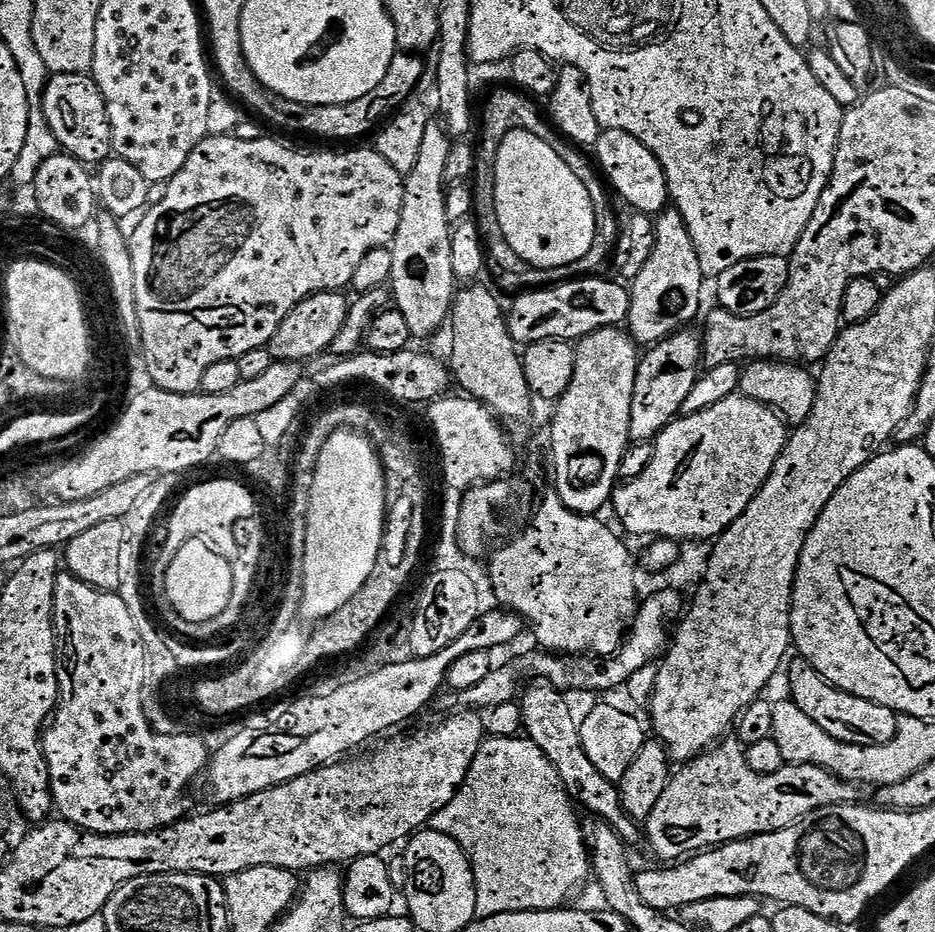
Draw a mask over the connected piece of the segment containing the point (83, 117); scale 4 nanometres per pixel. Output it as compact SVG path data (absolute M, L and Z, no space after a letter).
M78 73L53 75L44 90L43 107L54 138L67 155L82 161L86 166L99 166L113 155L106 102L102 98L102 90L98 90L91 75Z

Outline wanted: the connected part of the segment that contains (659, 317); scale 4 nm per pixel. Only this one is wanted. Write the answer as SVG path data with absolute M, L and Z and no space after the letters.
M675 208L659 213L656 221L654 250L641 274L631 281L626 328L640 346L651 346L676 331L687 327L698 314L706 277L694 249L693 239L686 230L685 220Z

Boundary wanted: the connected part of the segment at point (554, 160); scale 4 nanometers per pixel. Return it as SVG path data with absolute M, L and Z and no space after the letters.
M511 132L502 142L502 146L496 155L496 213L498 214L500 229L506 238L506 242L510 242L510 246L514 246L514 254L518 254L518 258L522 258L528 264L529 269L532 270L536 270L536 268L551 270L562 266L570 266L592 251L592 244L597 238L596 207L592 204L592 196L588 193L588 185L582 182L582 178L578 178L578 174L574 174L574 170L570 170L570 166L566 166L566 162L562 162L562 158L556 153L555 147L548 143L549 141L543 136L535 136L529 132Z

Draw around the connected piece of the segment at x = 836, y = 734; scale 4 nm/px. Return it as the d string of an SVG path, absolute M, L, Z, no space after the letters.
M797 662L788 672L788 688L790 698L807 714L814 723L822 726L830 738L838 738L838 742L846 742L850 746L886 746L896 739L900 731L901 717L886 706L878 706L878 702L870 702L866 698L858 698L846 690L836 688L818 670L810 665Z

